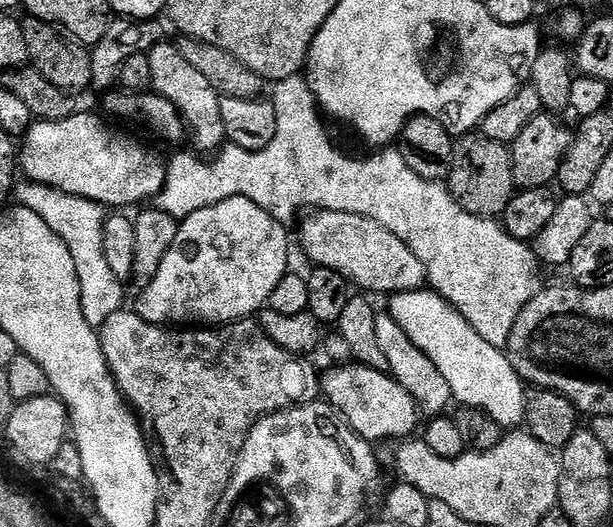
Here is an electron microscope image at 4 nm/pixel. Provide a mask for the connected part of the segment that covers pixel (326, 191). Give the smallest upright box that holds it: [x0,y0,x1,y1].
[156,76,544,350]

